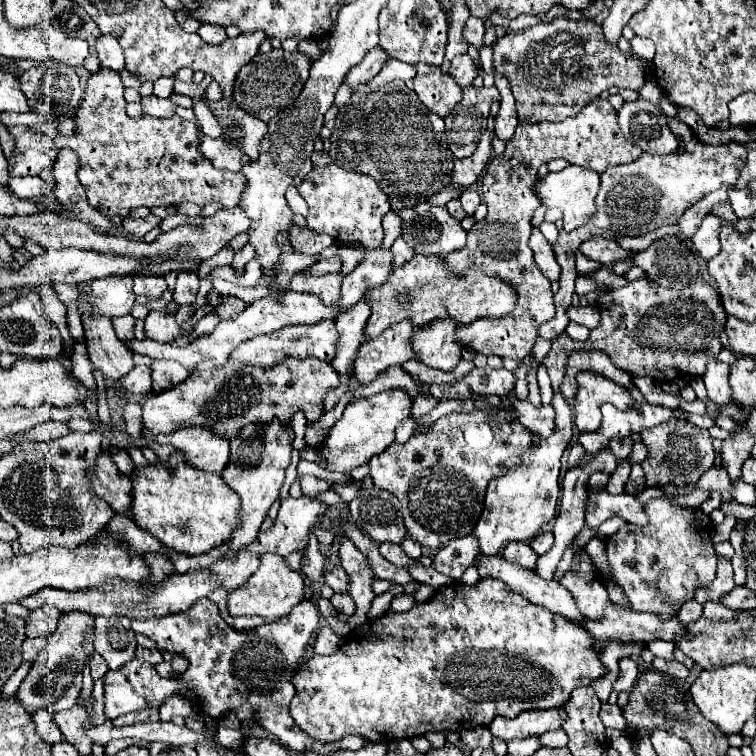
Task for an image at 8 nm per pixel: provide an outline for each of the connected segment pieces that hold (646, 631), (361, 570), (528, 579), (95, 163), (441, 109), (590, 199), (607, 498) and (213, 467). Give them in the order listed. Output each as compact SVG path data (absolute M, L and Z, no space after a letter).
M610 605L604 611L602 621L588 621L588 633L592 637L618 637L628 641L676 641L676 637L688 637L686 625L672 615L668 621L656 617L656 613L630 613L620 605Z
M346 537L342 539L340 545L340 563L350 577L350 597L354 597L356 603L356 612L348 619L349 625L354 630L368 621L368 609L372 605L372 599L376 597L372 591L376 575L368 565L368 557L364 557L364 553L360 553L356 545L352 545L352 541L348 541Z
M496 555L496 557L480 557L480 577L496 577L496 579L504 581L510 591L524 595L524 597L526 597L528 601L532 601L532 603L544 605L544 607L550 609L552 613L558 613L558 615L566 617L568 621L572 621L572 623L576 623L576 625L580 625L580 627L584 627L584 623L588 621L588 619L580 613L580 609L576 607L576 601L574 601L574 597L568 593L568 589L564 589L558 581L544 581L544 579L540 579L534 571L522 569L516 561L508 561L508 559L500 557L500 555Z
M100 69L96 75L90 75L86 85L86 115L78 115L78 133L72 137L60 135L56 139L58 149L70 147L78 153L82 161L80 169L80 183L86 189L88 201L92 207L96 207L104 215L118 215L126 217L130 209L134 207L168 207L168 205L180 205L180 203L196 203L204 207L206 203L216 202L222 209L232 209L240 201L240 193L244 191L244 175L240 173L228 173L228 170L219 170L207 159L198 153L200 137L198 129L192 121L184 121L174 115L174 105L170 99L160 99L156 95L142 97L142 111L146 115L132 119L126 115L126 101L122 97L124 85L120 81L120 75L110 69Z
M420 63L416 65L418 75L414 77L414 91L418 99L436 115L446 117L452 113L452 109L460 103L462 99L462 89L456 85L456 81L448 75L442 73L440 67Z
M568 165L566 169L558 173L548 173L544 179L536 181L536 197L544 207L558 207L564 213L564 231L578 229L588 221L588 217L596 211L594 199L600 189L600 175L578 167L578 165Z
M598 489L588 493L586 503L586 525L598 527L610 517L622 517L628 523L634 523L638 527L648 525L648 517L644 513L642 503L628 493L612 495L606 489Z
M192 427L192 429L178 429L176 433L164 437L154 437L160 443L170 443L176 447L188 463L196 469L204 469L210 473L222 473L224 465L228 465L230 457L230 439L218 435L212 429Z

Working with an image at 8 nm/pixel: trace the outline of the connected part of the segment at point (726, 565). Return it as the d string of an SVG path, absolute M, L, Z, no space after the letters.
M718 559L718 575L716 579L704 587L704 589L698 589L694 593L693 599L704 605L706 601L714 601L718 603L718 599L724 595L724 593L730 593L734 589L734 573L732 573L732 563L726 561L726 559Z

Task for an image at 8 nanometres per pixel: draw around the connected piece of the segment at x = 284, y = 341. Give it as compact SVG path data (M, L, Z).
M324 321L318 325L288 325L284 329L278 329L276 333L268 333L268 335L260 335L250 341L244 341L232 351L230 359L244 363L244 365L262 367L262 369L272 369L288 357L296 357L296 359L316 357L320 361L332 361L334 349L336 349L336 337L338 333L334 327L334 321Z

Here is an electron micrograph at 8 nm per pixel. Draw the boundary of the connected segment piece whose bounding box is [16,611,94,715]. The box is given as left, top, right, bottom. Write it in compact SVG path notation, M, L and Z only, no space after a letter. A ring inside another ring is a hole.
M72 611L72 613L64 613L60 617L58 629L48 637L48 645L38 655L38 659L34 661L26 679L22 681L22 685L16 691L20 705L30 715L44 707L50 709L56 701L58 701L60 709L68 709L68 707L76 705L76 699L78 699L78 693L82 687L82 669L84 669L84 661L86 661L82 641L84 641L84 631L92 625L94 625L94 617L88 613Z

